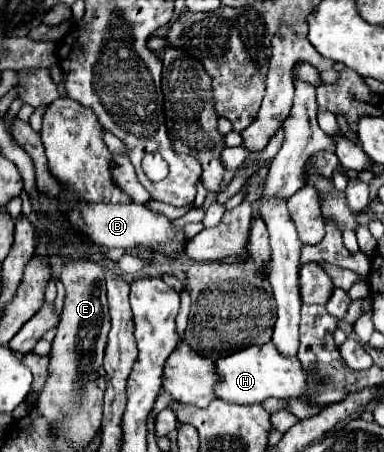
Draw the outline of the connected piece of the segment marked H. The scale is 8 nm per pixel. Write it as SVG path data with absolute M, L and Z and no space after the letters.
M274 343L264 345L250 345L244 347L228 357L222 357L216 361L216 369L220 375L220 381L216 385L216 395L224 401L232 403L262 403L268 397L276 399L288 399L288 397L302 397L308 391L308 373L302 367L298 357L284 357Z

